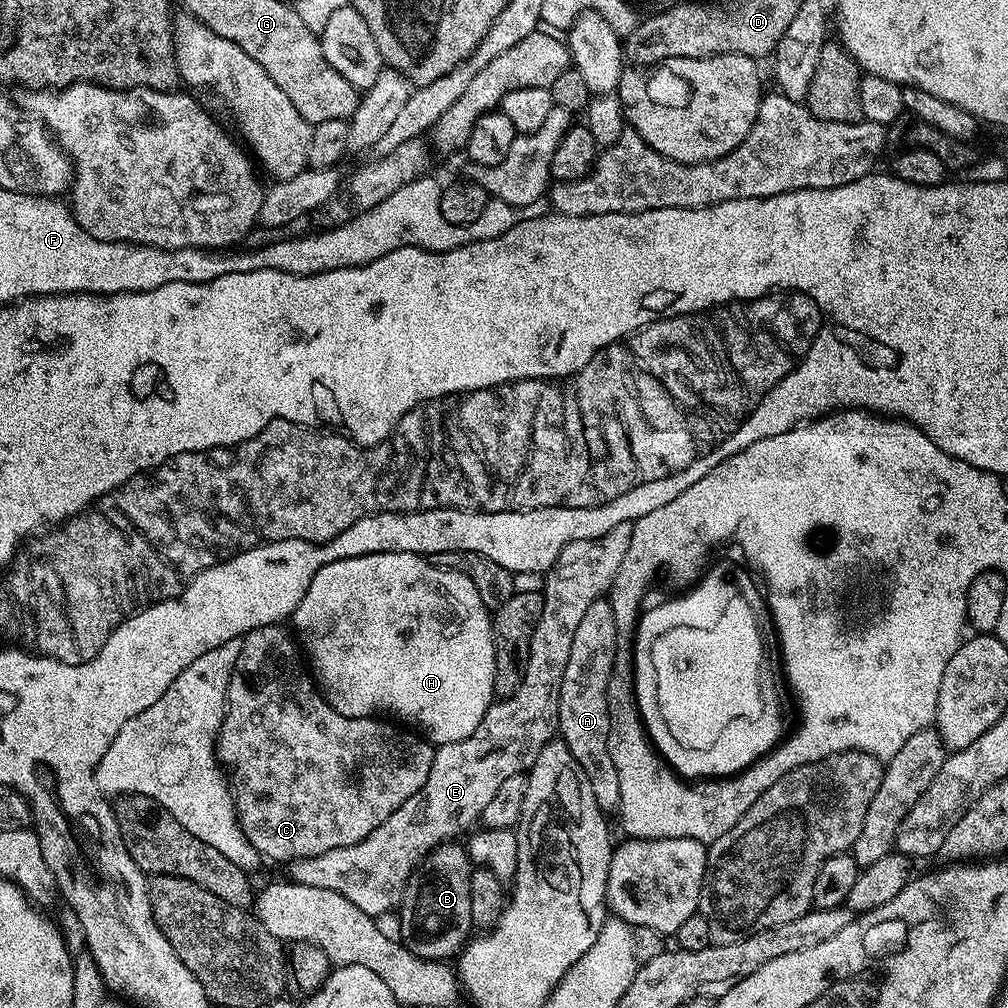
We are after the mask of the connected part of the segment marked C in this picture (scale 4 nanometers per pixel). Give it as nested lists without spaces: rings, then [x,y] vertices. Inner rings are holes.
[[[283,623],[262,626],[250,630],[242,637],[244,645],[242,650],[238,650],[238,662],[234,662],[234,670],[230,674],[224,717],[216,739],[216,759],[220,761],[226,773],[226,779],[232,789],[232,798],[236,802],[240,825],[244,828],[246,838],[260,851],[261,857],[268,859],[269,856],[272,860],[291,862],[326,854],[326,850],[354,846],[365,840],[374,830],[378,830],[378,826],[382,826],[382,822],[386,822],[386,818],[390,818],[390,814],[394,814],[398,806],[402,806],[402,802],[406,802],[411,796],[418,794],[418,790],[422,790],[426,778],[430,778],[430,766],[434,762],[436,748],[419,735],[408,730],[401,730],[395,723],[385,722],[380,718],[346,718],[338,714],[338,710],[334,710],[324,701],[309,669],[302,663],[302,652],[293,633],[284,627]]]

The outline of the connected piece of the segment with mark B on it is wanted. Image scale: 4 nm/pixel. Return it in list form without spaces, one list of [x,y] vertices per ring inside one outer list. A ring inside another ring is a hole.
[[[449,842],[440,844],[429,852],[412,871],[398,905],[398,936],[418,958],[448,962],[459,957],[460,949],[468,943],[474,928],[470,914],[470,874],[473,867],[472,861],[468,858],[467,847],[460,842]]]

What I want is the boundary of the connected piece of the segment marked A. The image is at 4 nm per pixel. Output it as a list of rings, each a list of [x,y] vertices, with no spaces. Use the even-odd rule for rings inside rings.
[[[601,598],[586,610],[578,630],[574,630],[574,643],[570,645],[570,659],[562,674],[560,701],[558,702],[559,739],[566,742],[570,754],[574,754],[578,766],[590,778],[594,798],[606,814],[619,809],[618,772],[614,770],[614,758],[610,758],[610,706],[608,686],[618,646],[618,626],[614,622],[612,601]]]

